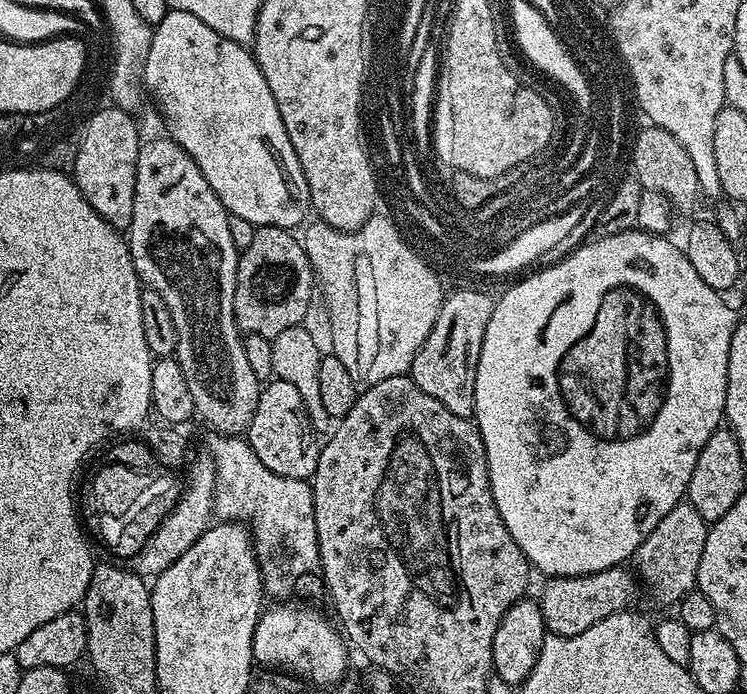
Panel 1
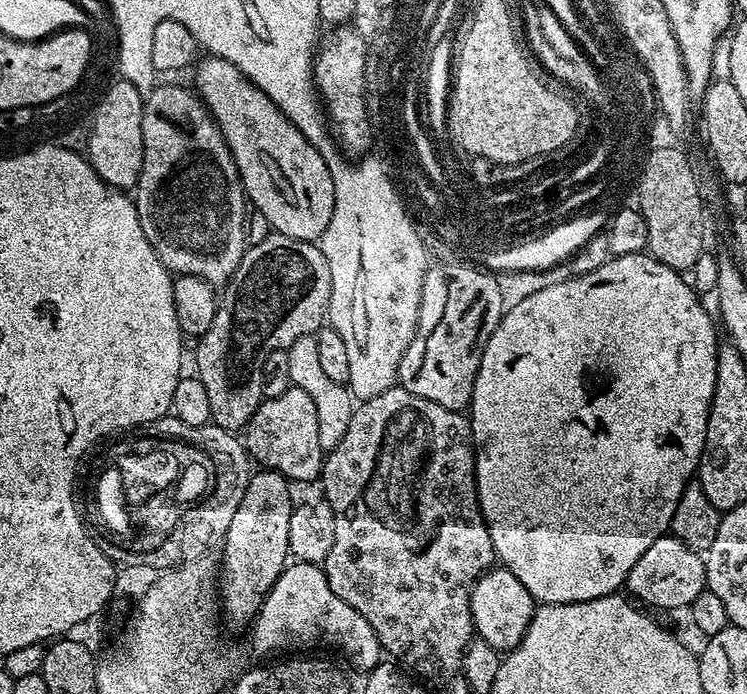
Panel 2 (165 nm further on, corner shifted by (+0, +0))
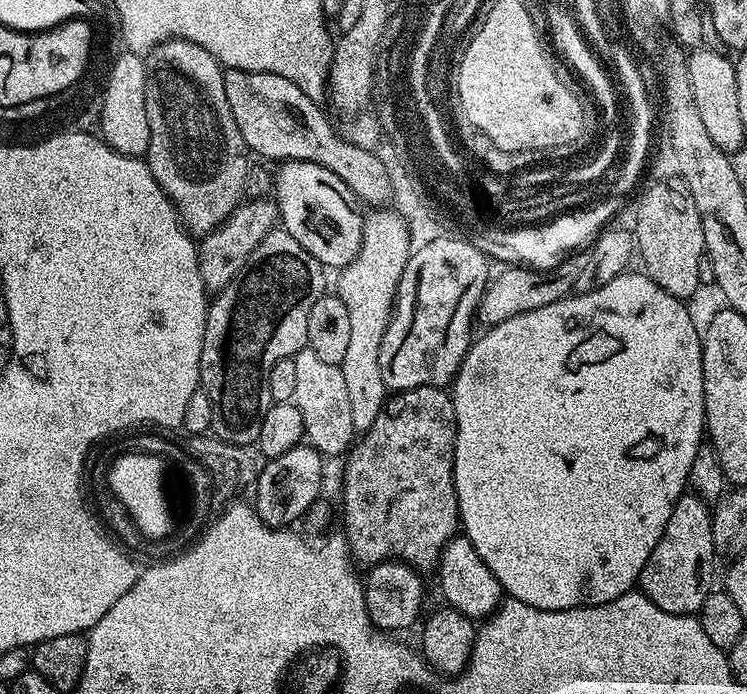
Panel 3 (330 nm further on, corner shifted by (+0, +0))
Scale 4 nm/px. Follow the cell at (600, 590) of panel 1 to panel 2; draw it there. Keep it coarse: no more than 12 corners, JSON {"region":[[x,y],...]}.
{"region":[[665,534],[626,588],[649,609],[687,609],[706,590],[704,556]]}

